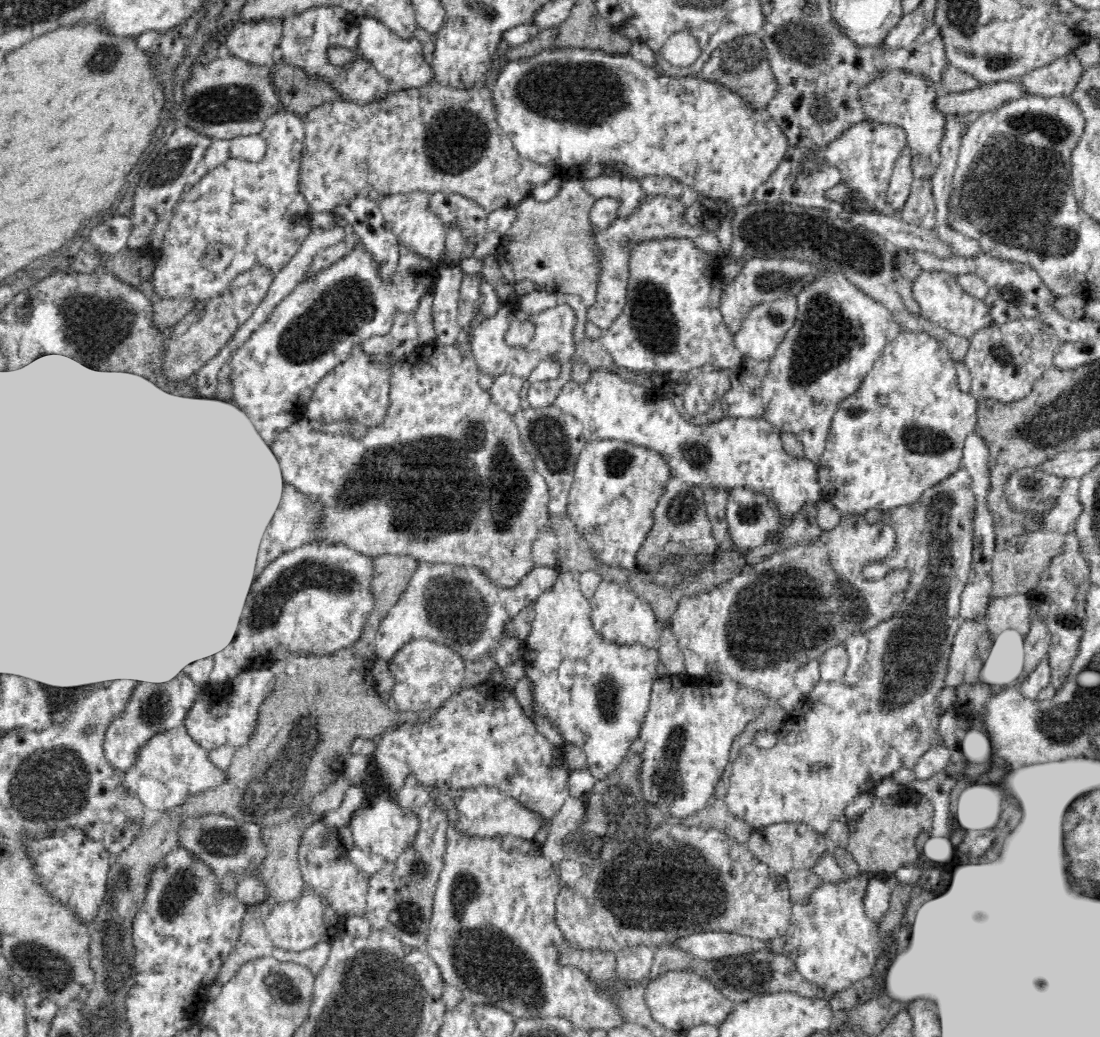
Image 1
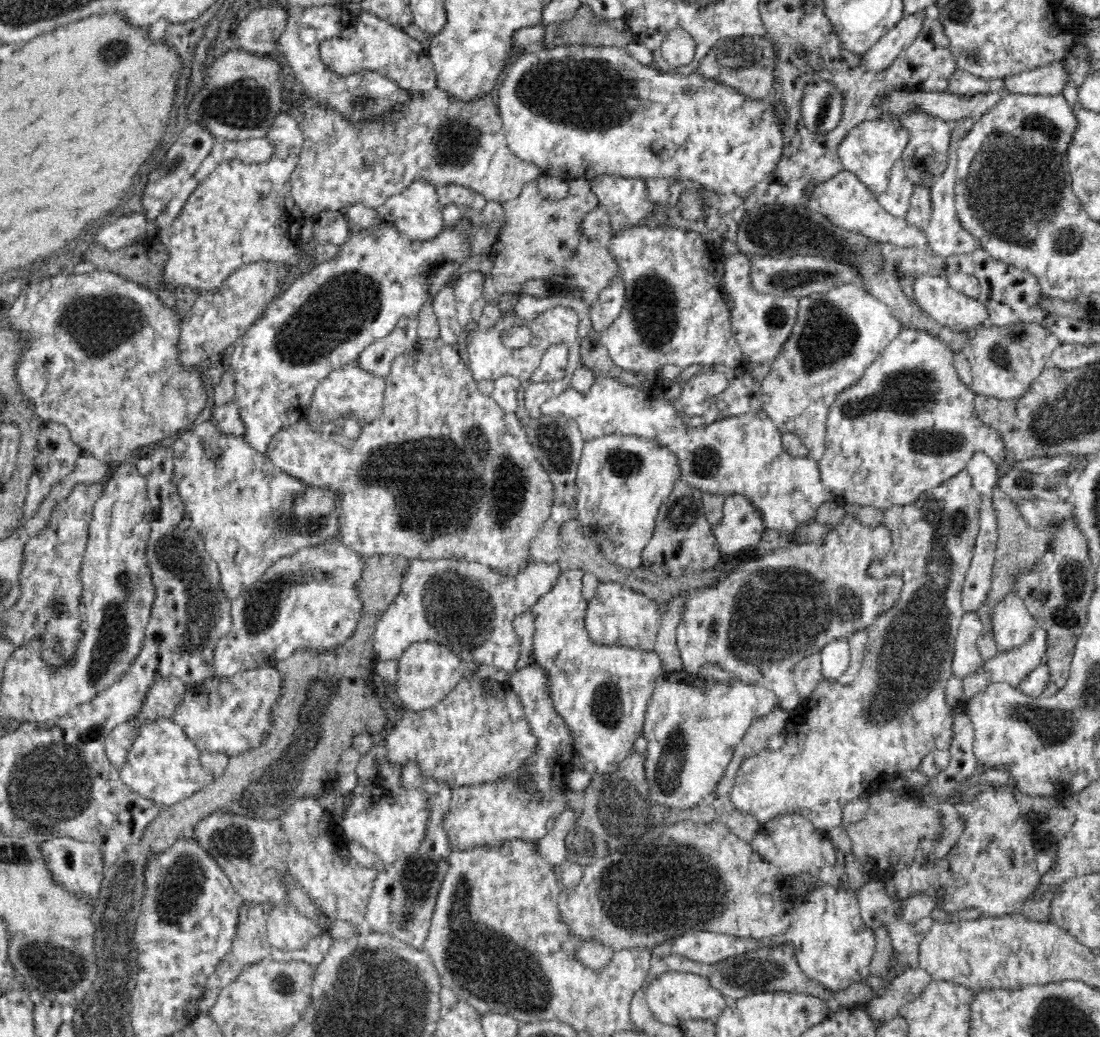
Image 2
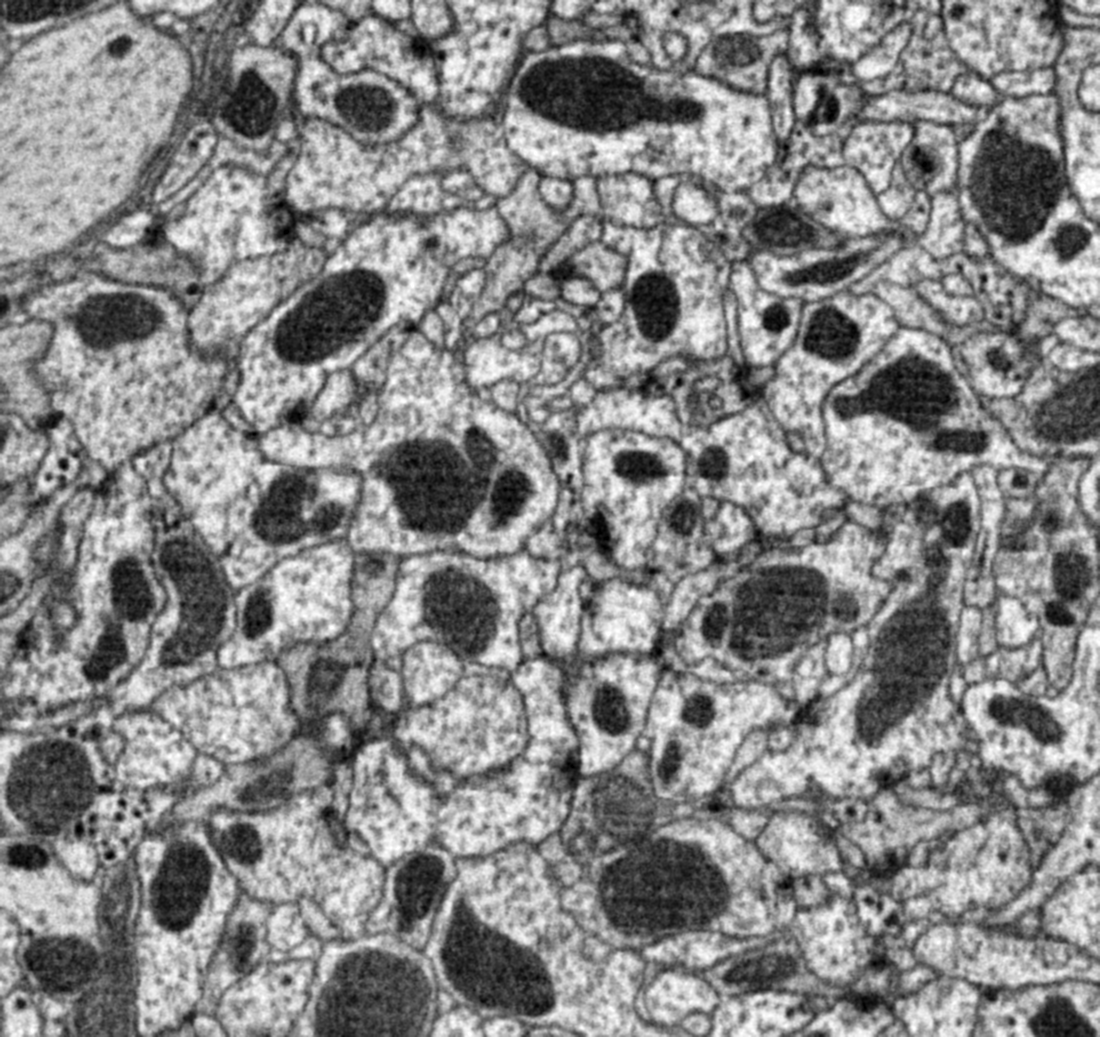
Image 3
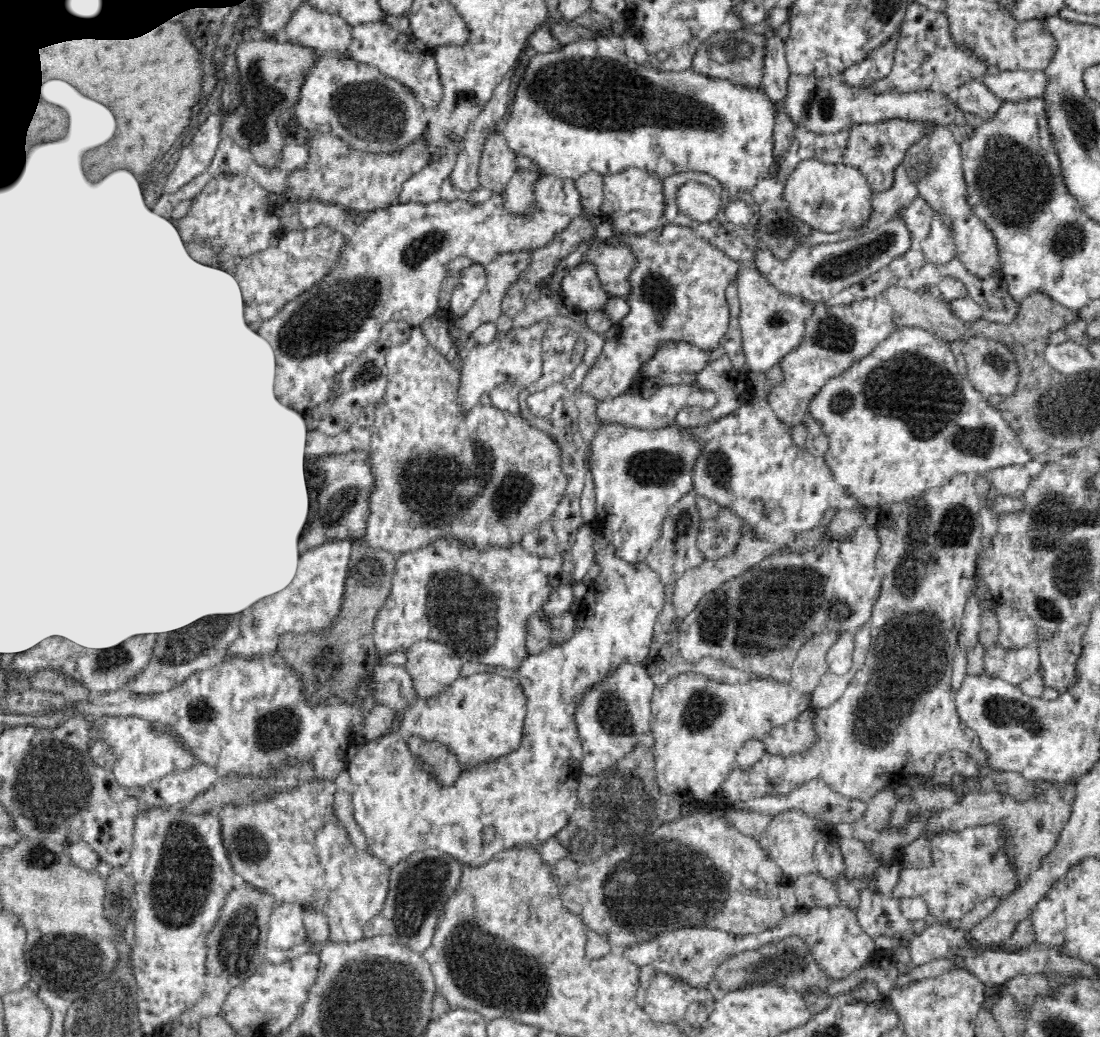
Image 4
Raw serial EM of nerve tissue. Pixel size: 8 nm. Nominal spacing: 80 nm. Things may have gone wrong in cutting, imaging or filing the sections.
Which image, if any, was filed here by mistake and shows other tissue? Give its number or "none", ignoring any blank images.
none

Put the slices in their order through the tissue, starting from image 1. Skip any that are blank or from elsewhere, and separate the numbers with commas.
1, 2, 3, 4

